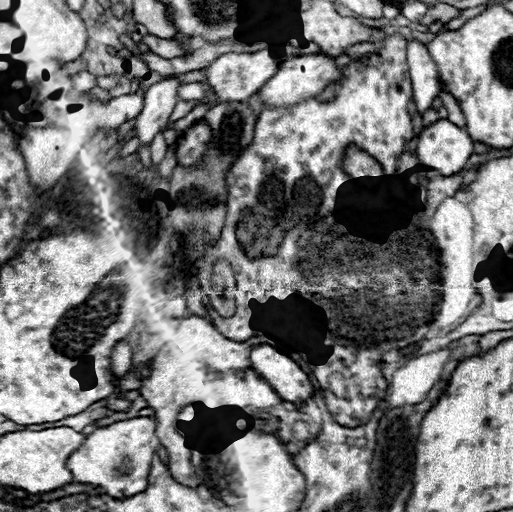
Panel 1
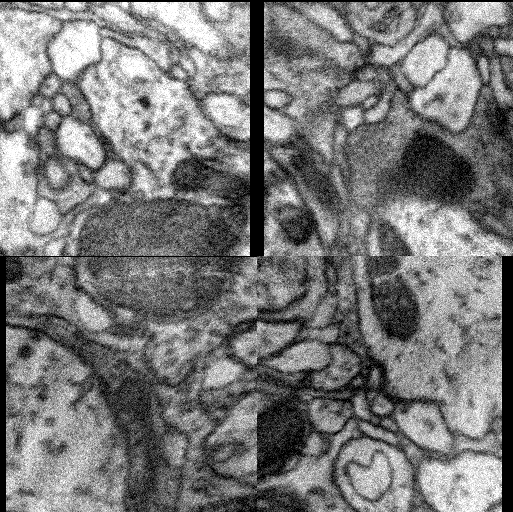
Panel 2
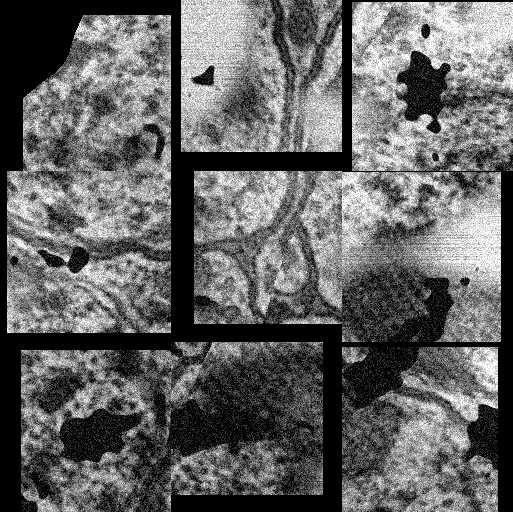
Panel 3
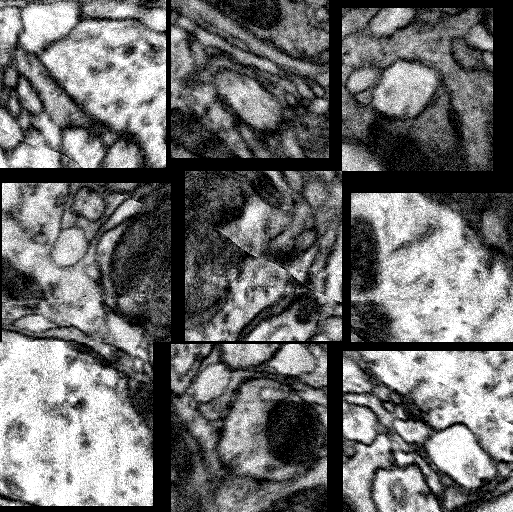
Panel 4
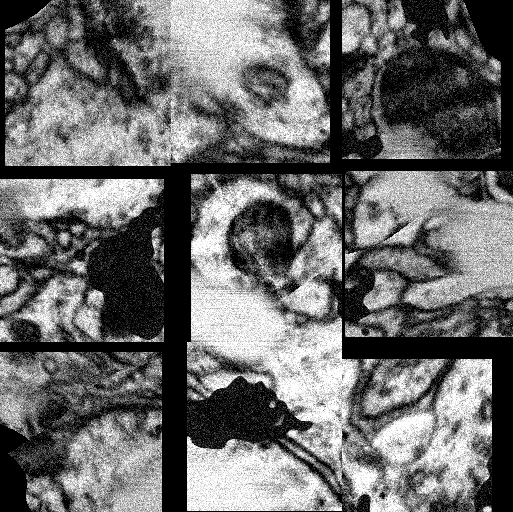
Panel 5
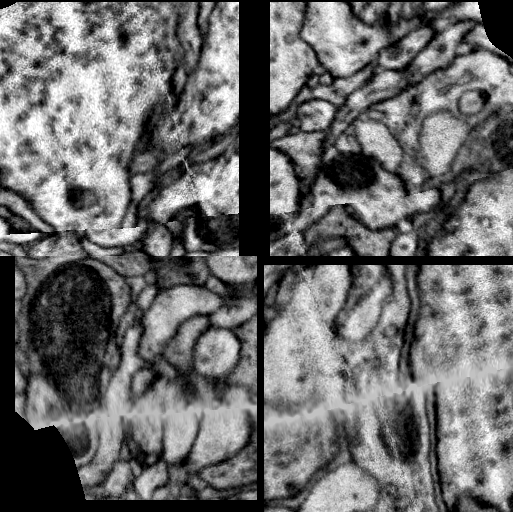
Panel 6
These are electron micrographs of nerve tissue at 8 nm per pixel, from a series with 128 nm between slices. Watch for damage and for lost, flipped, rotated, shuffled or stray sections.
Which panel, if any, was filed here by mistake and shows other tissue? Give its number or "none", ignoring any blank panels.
3

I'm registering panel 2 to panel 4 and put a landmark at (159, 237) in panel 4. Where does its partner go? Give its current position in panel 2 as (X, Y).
(132, 231)

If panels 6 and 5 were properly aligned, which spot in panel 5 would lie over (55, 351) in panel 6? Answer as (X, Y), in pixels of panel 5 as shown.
(470, 116)

